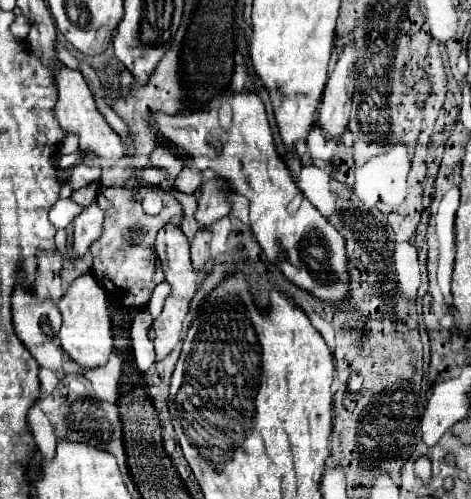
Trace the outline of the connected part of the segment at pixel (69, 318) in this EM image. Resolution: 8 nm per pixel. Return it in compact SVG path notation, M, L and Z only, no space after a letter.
M85 273L65 287L65 293L57 307L63 317L59 339L63 343L63 349L71 355L71 359L89 369L105 365L113 351L113 327L107 311L105 289L93 279L91 273Z

